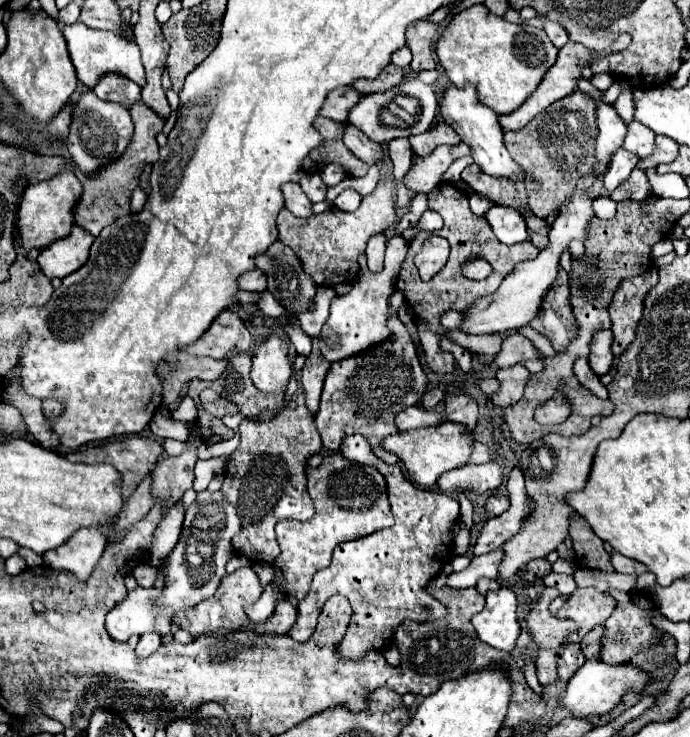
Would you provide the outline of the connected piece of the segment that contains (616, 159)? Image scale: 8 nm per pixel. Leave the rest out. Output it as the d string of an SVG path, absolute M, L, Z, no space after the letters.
M619 148L617 154L613 156L613 160L611 160L609 170L603 176L605 190L611 194L623 180L627 180L627 176L631 174L633 166L637 166L637 162L639 162L637 156L633 156L631 152L625 152L623 148Z

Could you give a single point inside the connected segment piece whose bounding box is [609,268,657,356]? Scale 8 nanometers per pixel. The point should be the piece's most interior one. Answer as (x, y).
(626, 308)

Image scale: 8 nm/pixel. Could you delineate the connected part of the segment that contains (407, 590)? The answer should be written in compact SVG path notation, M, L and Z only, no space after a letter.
M349 436L341 446L341 454L353 462L373 464L381 468L387 480L395 524L353 542L343 542L335 548L331 564L313 576L307 596L299 602L297 620L289 636L293 640L309 640L317 626L317 616L323 604L331 596L341 594L349 598L353 614L347 632L335 650L345 660L361 660L373 650L389 650L393 646L395 630L403 620L425 622L439 620L449 614L445 604L429 596L427 586L453 558L453 528L459 520L459 502L453 494L417 488L405 476L401 466L389 466L377 458L363 436Z

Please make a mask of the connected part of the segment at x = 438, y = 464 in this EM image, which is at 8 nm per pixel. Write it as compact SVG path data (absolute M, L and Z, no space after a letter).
M445 420L437 428L419 428L413 432L397 432L385 440L383 448L389 452L395 452L403 460L405 470L413 482L417 482L423 488L431 488L431 486L437 486L437 480L441 478L441 474L461 468L471 462L475 434L465 428L467 428L465 424L455 424L455 422Z

